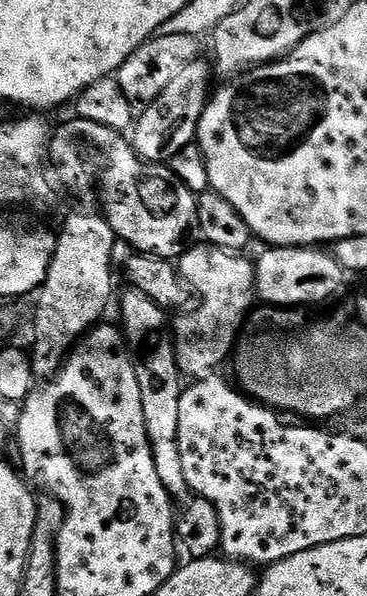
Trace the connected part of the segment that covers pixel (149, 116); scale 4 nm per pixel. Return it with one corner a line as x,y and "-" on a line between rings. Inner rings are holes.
193,60
167,84
165,91
153,103
141,109
134,118
134,126
129,133
130,143
138,157
152,163
170,163
177,151
196,140
201,115
213,89
213,85
210,85
211,77
213,78
213,65
210,60

